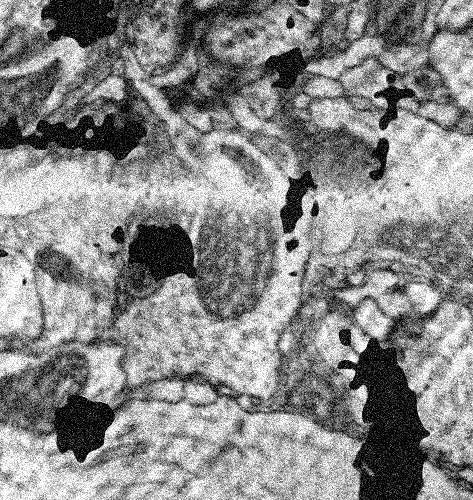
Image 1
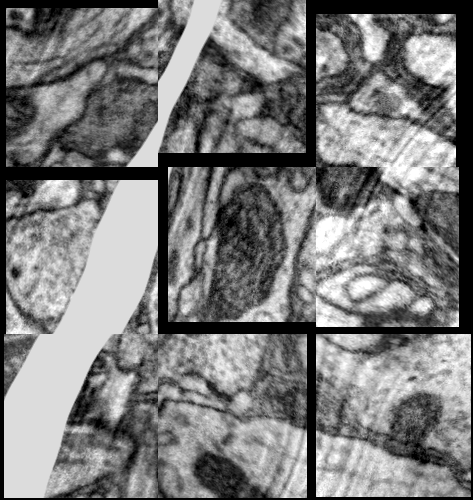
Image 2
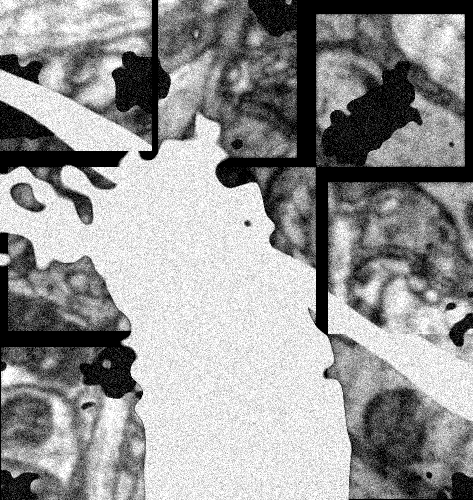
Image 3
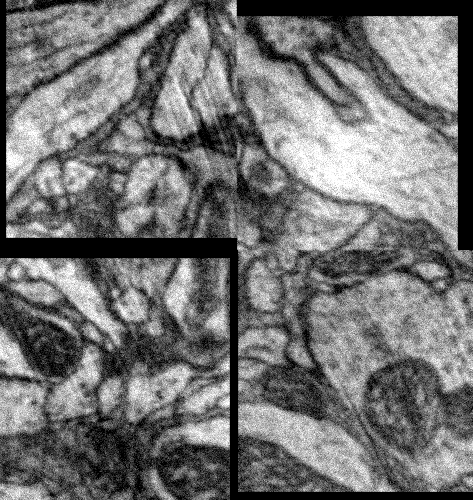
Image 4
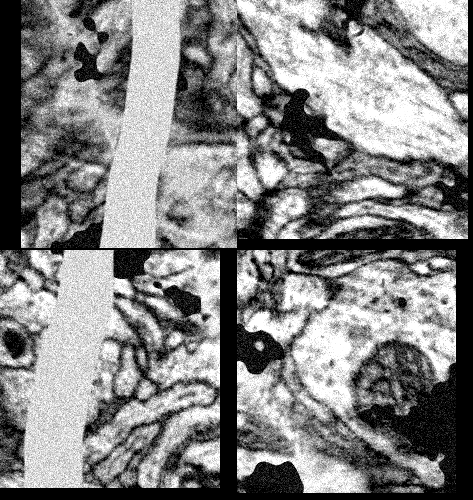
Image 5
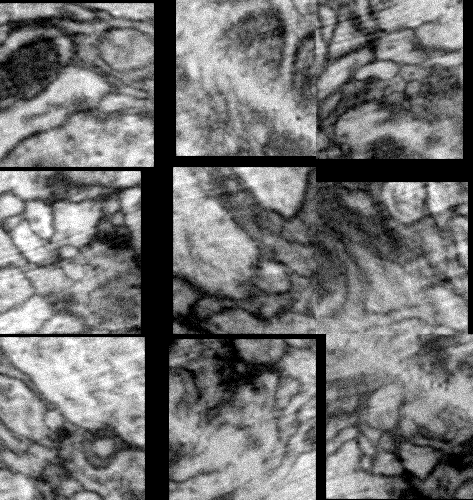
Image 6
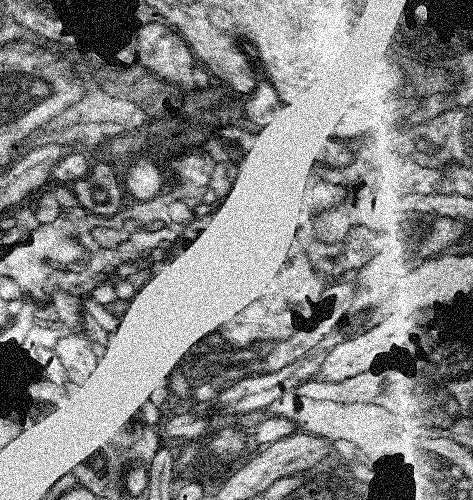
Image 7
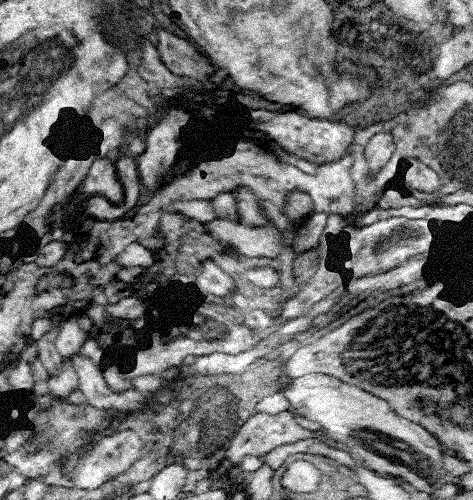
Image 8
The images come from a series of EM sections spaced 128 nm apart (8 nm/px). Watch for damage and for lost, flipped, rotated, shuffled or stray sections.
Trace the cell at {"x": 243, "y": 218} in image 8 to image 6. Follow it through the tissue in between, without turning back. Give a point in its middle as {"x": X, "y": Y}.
{"x": 70, "y": 487}

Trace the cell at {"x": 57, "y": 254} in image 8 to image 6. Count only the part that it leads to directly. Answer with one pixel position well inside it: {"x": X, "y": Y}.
{"x": 385, "y": 403}

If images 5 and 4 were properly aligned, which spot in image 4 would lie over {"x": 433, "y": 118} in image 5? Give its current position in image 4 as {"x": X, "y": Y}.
{"x": 401, "y": 146}

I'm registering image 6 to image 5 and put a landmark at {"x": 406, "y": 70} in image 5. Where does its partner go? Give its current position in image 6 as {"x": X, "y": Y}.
{"x": 244, "y": 241}

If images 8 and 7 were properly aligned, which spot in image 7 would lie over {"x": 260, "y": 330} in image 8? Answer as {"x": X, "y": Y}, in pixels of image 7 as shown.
{"x": 305, "y": 358}

